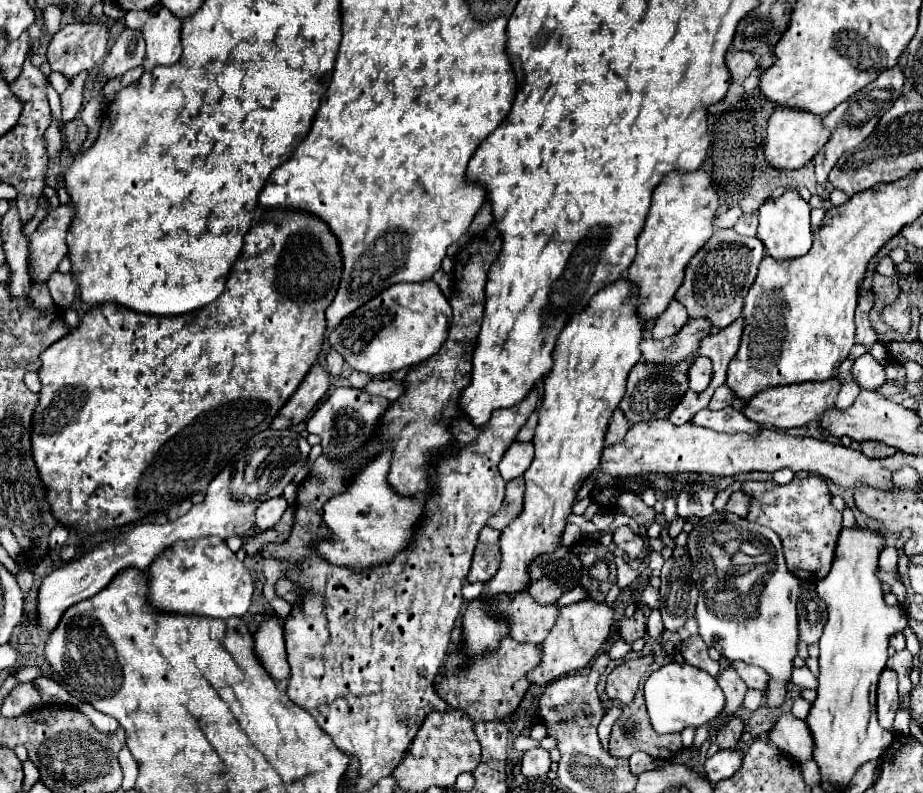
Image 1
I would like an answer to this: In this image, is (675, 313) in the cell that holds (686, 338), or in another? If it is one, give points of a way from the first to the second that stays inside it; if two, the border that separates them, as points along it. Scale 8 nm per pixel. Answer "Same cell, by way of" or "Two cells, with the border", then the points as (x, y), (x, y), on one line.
Two cells, with the border (649, 333), (651, 337), (654, 337), (655, 339), (664, 339), (668, 336), (673, 336), (684, 327), (684, 324), (688, 323), (689, 319)

